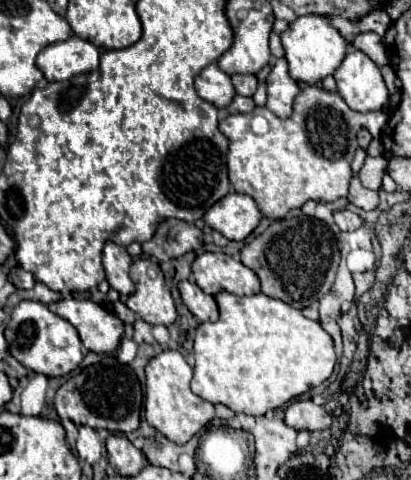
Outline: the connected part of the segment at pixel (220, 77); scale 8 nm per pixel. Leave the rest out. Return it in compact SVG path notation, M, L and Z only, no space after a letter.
M211 63L197 75L195 89L201 99L213 103L219 109L225 109L235 97L235 87L231 83L231 77L223 73L217 67L217 63Z

